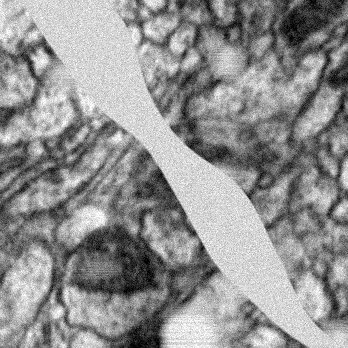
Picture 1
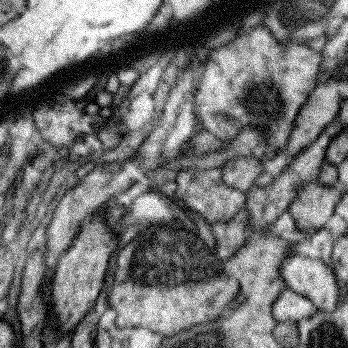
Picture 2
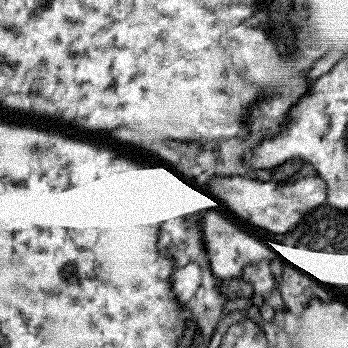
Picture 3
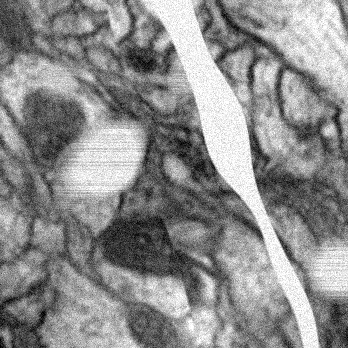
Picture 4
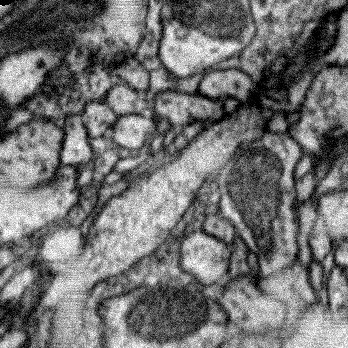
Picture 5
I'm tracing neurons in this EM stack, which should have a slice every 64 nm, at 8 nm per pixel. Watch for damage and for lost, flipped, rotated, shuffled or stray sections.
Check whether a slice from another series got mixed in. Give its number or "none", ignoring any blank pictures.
3

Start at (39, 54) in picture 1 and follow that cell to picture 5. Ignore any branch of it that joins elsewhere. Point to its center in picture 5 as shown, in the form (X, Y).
(76, 149)

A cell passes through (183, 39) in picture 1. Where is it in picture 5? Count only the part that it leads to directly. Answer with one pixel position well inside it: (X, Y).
(131, 132)

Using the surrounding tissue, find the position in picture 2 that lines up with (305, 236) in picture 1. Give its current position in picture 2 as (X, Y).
(310, 231)

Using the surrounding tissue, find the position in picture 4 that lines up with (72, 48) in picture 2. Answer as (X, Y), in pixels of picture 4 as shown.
(298, 51)

